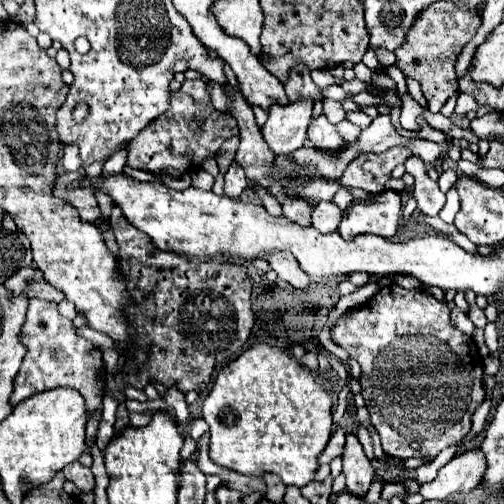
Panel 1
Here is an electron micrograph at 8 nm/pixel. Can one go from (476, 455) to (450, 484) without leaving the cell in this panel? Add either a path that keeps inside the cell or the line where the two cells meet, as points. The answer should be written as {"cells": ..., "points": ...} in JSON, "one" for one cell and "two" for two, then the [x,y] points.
{"cells":"one","points":[[462,472]]}

